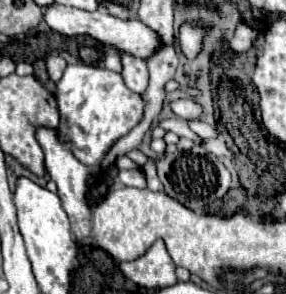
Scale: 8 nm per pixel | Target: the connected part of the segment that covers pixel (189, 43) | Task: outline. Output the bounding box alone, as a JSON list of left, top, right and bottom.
[179,23,203,59]

